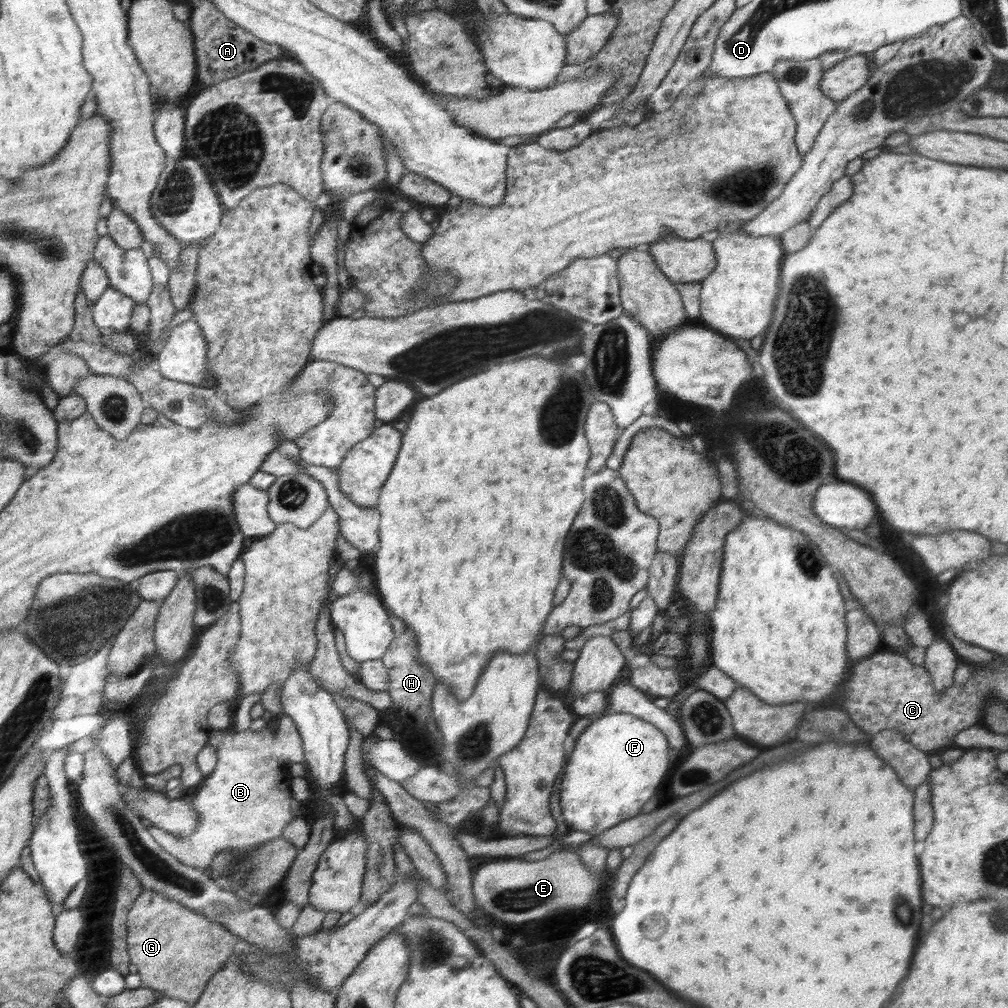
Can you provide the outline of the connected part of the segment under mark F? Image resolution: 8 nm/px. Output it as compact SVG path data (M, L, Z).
M613 713L594 720L578 736L566 766L561 770L560 808L569 830L588 831L594 836L639 815L642 806L654 797L652 788L658 788L666 776L669 755L666 735L651 722L646 722L643 716Z

